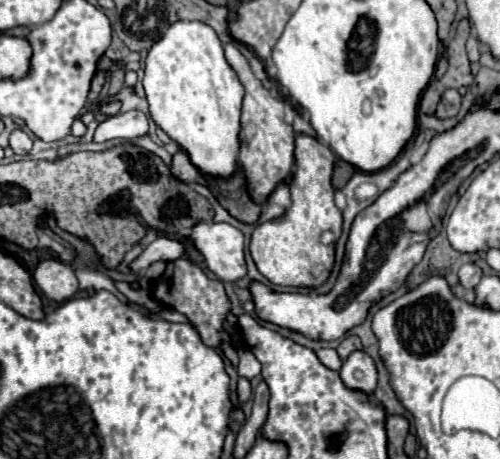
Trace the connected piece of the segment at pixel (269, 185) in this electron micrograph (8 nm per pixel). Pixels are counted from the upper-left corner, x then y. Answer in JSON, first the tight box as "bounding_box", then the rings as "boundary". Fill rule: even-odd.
{"bounding_box":[224,44,296,202],"boundary":[[[232,44],[224,46],[228,64],[238,74],[242,86],[246,88],[242,104],[242,132],[240,132],[240,156],[242,172],[248,182],[248,192],[254,202],[266,202],[268,196],[278,188],[278,184],[288,182],[294,166],[294,140],[296,134],[290,124],[284,120],[284,102],[272,98],[272,94],[262,88],[260,80],[252,74],[248,60]]]}

